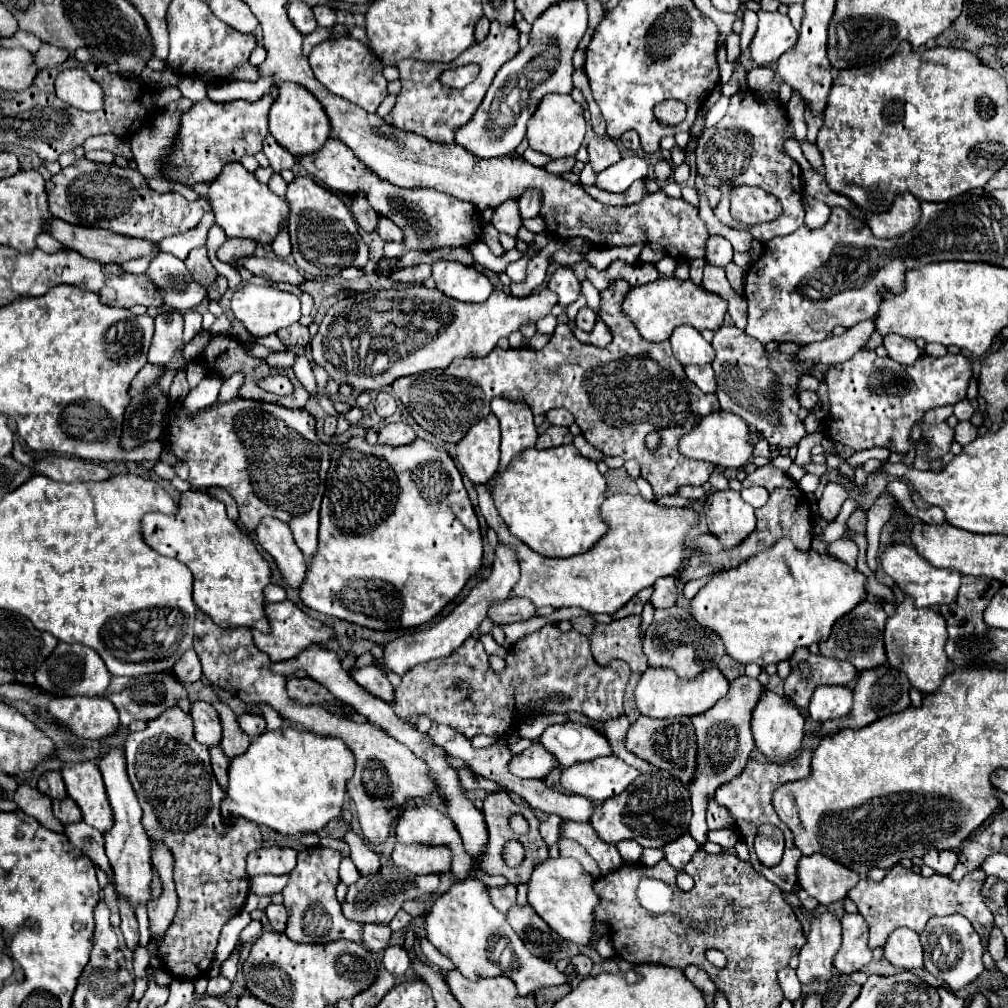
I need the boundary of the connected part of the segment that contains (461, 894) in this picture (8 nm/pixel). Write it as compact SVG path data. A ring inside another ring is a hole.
M468 877L462 883L454 883L450 891L446 891L432 905L430 913L426 915L424 929L428 941L432 941L436 949L446 955L470 981L504 975L516 983L520 995L566 983L566 975L556 969L556 961L540 959L526 949L522 939L508 925L506 915L492 907L486 885L474 877Z

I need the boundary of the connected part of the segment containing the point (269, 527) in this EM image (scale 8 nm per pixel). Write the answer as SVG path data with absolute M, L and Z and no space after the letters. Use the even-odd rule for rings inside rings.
M262 517L256 527L258 543L274 557L284 581L290 587L300 587L306 575L306 559L296 547L292 531L276 517Z

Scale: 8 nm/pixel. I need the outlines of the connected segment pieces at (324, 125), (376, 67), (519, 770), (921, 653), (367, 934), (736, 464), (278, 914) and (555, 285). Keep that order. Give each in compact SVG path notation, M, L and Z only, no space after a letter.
M286 83L284 87L280 87L278 97L270 109L270 133L284 149L300 159L304 155L320 151L330 139L332 131L324 109L320 107L320 103L316 103L316 97L308 95L304 87L296 87L296 83Z
M340 37L334 41L318 43L310 51L308 61L310 61L310 67L316 75L316 79L324 87L328 87L328 91L332 91L334 95L340 95L352 103L358 103L368 113L376 113L378 105L388 95L388 91L386 91L388 81L382 75L382 61L376 59L376 55L372 55L372 51L366 49L366 45L354 37Z
M538 739L520 755L514 755L510 759L510 771L524 779L546 779L552 769L556 769L560 763L554 755L550 755Z
M906 597L898 605L896 615L888 619L884 631L888 663L904 671L910 683L922 693L934 693L946 677L946 663L948 663L944 651L946 641L948 641L948 633L946 633L944 617L934 609L916 609L912 597Z
M364 925L364 935L362 935L362 943L366 945L366 949L370 951L384 951L388 947L390 941L390 927L384 925Z
M718 411L712 413L708 417L702 419L702 423L698 423L692 433L684 435L680 439L680 453L692 459L702 459L702 461L710 461L718 467L730 467L730 469L740 469L744 467L754 451L754 441L750 437L750 429L744 423L742 417L734 415L734 413L726 413L726 411Z
M270 903L266 907L266 917L270 921L270 925L276 929L276 931L284 931L286 927L286 909L282 905L274 905Z
M558 267L550 281L548 281L548 289L556 291L558 295L558 303L560 305L570 305L578 299L580 295L580 281L576 279L574 271L568 269L568 267Z

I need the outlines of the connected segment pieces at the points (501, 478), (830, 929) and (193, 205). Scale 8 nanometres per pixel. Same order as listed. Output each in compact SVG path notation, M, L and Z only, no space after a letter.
M574 445L548 451L528 449L512 467L494 477L492 495L510 533L544 557L572 557L590 551L608 531L600 515L606 481L592 459L578 453Z
M824 913L812 921L806 945L800 949L798 979L808 985L832 979L832 959L840 949L840 921Z
M86 157L76 159L74 165L52 175L46 187L48 205L54 217L74 225L102 227L120 235L152 241L186 233L188 229L196 227L202 215L210 209L210 203L204 197L198 201L186 201L180 193L152 191L148 187L148 179L138 169L90 161Z

